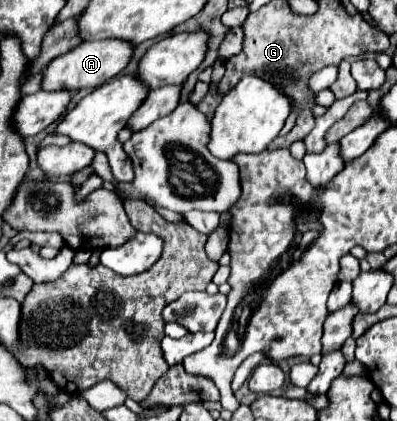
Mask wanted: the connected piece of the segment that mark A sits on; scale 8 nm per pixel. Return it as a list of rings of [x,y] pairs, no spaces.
[[[96,40],[96,42],[82,42],[74,50],[54,58],[48,68],[44,70],[42,76],[42,90],[46,92],[56,92],[56,90],[82,90],[82,88],[98,88],[116,74],[120,74],[130,56],[132,56],[134,46],[126,44],[122,40]]]

